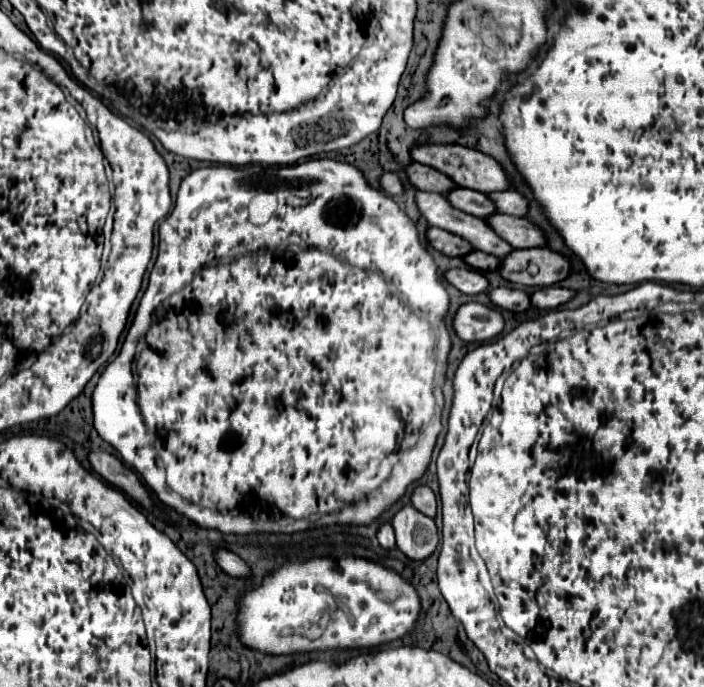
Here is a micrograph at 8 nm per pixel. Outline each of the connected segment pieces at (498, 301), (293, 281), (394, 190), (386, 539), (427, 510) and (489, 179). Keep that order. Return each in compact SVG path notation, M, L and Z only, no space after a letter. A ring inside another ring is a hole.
M498 287L490 291L490 299L496 307L508 309L508 311L526 311L532 307L530 295L520 289L508 289L508 287Z
M310 159L304 163L294 163L292 167L290 165L280 165L280 167L246 165L240 169L226 167L226 165L204 167L188 173L178 185L176 195L172 195L172 191L170 193L176 205L160 225L160 249L156 245L153 247L150 263L143 276L140 291L130 309L124 331L120 335L118 347L110 363L102 371L102 375L99 370L87 384L94 385L94 393L92 393L94 429L108 445L112 445L120 453L122 461L126 461L126 465L132 467L132 471L136 471L142 477L146 487L156 495L161 504L174 509L178 515L190 519L202 529L218 529L224 535L250 535L250 533L290 535L290 533L306 531L312 527L324 527L324 525L370 525L372 521L380 519L382 513L392 509L392 505L398 499L402 499L408 485L416 483L428 469L428 463L432 459L432 451L438 439L436 431L440 431L438 419L434 425L430 423L436 409L435 388L441 389L443 394L443 387L434 387L435 371L438 371L436 381L444 381L446 359L452 347L452 339L444 323L448 315L450 297L438 277L438 267L434 263L434 257L428 253L426 245L420 241L416 223L396 205L394 199L384 195L384 191L370 187L364 173L358 167L344 161L336 161L336 159ZM274 187L278 187L278 213L272 215L270 223L266 223L264 227L256 227L248 223L250 197L260 189L272 191ZM336 197L348 197L348 201L356 201L356 205L360 205L360 217L356 217L352 225L336 225L327 214L324 219L324 205L328 201L336 201ZM392 285L396 285L400 295L406 297L408 305L404 305L406 301L400 301ZM140 341L146 345L140 349L140 355L134 361L136 345ZM418 435L420 436L418 443L412 449L404 451L400 455L400 461L396 463L396 455L402 451L402 443L408 437L416 439ZM316 513L318 515L328 513L328 517L322 517L320 521L304 521L304 523L292 523L286 519L286 517L304 519Z
M384 173L380 177L380 185L388 195L400 195L404 193L404 183L400 181L400 177L396 173Z
M384 523L384 525L380 527L380 531L378 531L378 541L380 541L380 545L382 545L386 551L392 551L392 549L396 547L396 543L394 543L394 529L392 529L390 523Z
M418 485L416 489L414 489L414 493L412 493L412 505L420 511L420 513L424 513L424 515L428 515L428 517L436 517L436 497L434 497L434 493L432 493L432 489L430 487L424 487L424 485Z
M422 145L412 151L412 159L446 173L460 187L466 187L466 189L490 193L490 191L504 191L504 189L512 187L512 179L508 177L504 167L494 157L484 155L476 149L468 149L468 147L460 147L460 145Z

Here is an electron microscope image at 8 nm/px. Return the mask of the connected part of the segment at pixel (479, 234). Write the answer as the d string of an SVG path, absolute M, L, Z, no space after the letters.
M418 191L416 203L432 227L442 227L442 229L448 229L450 233L466 237L478 251L496 255L498 259L504 259L506 253L514 251L512 245L508 245L504 239L500 239L494 233L494 229L490 229L486 219L468 215L452 207L444 195Z

